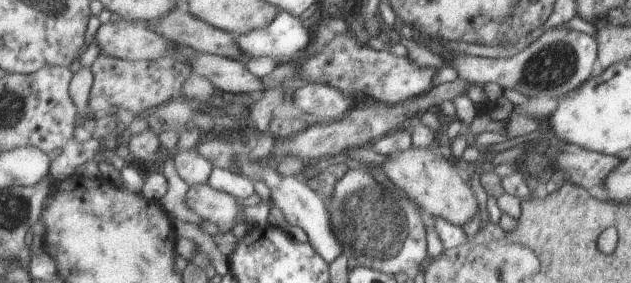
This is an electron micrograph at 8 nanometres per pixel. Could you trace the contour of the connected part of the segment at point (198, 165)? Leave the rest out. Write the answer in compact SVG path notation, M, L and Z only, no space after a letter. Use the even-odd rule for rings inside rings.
M194 149L176 152L174 165L177 175L190 186L206 184L214 170L211 161L207 161L206 157L199 155Z

